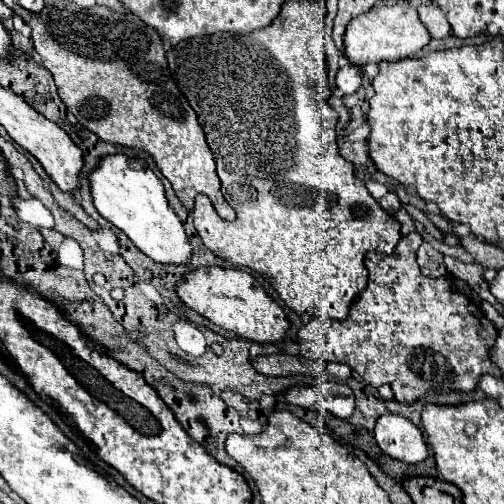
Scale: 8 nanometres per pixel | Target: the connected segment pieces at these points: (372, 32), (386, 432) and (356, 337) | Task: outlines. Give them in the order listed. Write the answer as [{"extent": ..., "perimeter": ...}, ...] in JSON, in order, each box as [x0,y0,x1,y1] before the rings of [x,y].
[{"extent":[344,1,430,65],"perimeter":[[[398,1],[394,5],[372,7],[370,11],[354,17],[344,33],[344,53],[354,65],[364,63],[382,63],[382,61],[398,61],[404,57],[412,57],[424,45],[428,45],[430,35],[426,27],[420,23],[416,7],[408,1]]]},{"extent":[374,415,428,463],"perimeter":[[[382,415],[376,421],[374,437],[378,447],[392,459],[400,459],[404,463],[422,463],[428,457],[428,445],[420,427],[402,415]]]},{"extent":[298,233,502,403],"perimeter":[[[410,233],[400,239],[400,245],[392,255],[368,251],[364,261],[368,269],[368,287],[356,297],[356,305],[352,305],[350,315],[344,321],[318,317],[304,325],[298,331],[300,355],[306,359],[348,363],[350,369],[372,387],[390,383],[394,397],[404,403],[412,403],[428,391],[472,391],[480,375],[484,373],[502,377],[500,369],[492,365],[488,359],[488,349],[494,345],[498,337],[494,323],[486,319],[486,315],[476,303],[472,303],[466,295],[458,291],[448,273],[438,279],[424,277],[416,263],[418,247],[420,235]]]}]

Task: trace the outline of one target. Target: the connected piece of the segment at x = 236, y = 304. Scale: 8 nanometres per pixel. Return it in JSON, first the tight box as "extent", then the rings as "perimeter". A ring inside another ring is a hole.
{"extent":[178,267,288,345],"perimeter":[[[200,267],[194,273],[188,273],[186,279],[182,283],[178,283],[178,295],[180,299],[196,313],[200,313],[202,317],[210,319],[212,323],[236,333],[238,337],[256,341],[260,345],[268,345],[268,343],[280,343],[284,341],[284,333],[288,331],[288,317],[284,313],[284,309],[264,291],[264,287],[246,271],[242,269],[222,269],[222,267]]]}

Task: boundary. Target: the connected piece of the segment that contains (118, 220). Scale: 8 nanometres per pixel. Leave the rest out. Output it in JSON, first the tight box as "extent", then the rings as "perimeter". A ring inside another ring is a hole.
{"extent":[90,153,192,265],"perimeter":[[[114,153],[102,157],[98,169],[90,173],[92,197],[98,213],[120,229],[144,255],[162,265],[188,265],[192,245],[182,227],[182,221],[168,205],[162,181],[148,169],[142,159]]]}

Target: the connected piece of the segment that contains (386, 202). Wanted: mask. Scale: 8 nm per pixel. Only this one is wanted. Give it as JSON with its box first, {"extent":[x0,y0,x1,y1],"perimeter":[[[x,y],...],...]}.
{"extent":[380,191,402,215],"perimeter":[[[392,191],[380,199],[380,205],[382,205],[390,215],[394,215],[398,209],[402,209],[400,199],[398,199],[398,197],[396,197],[396,193],[392,193]]]}

